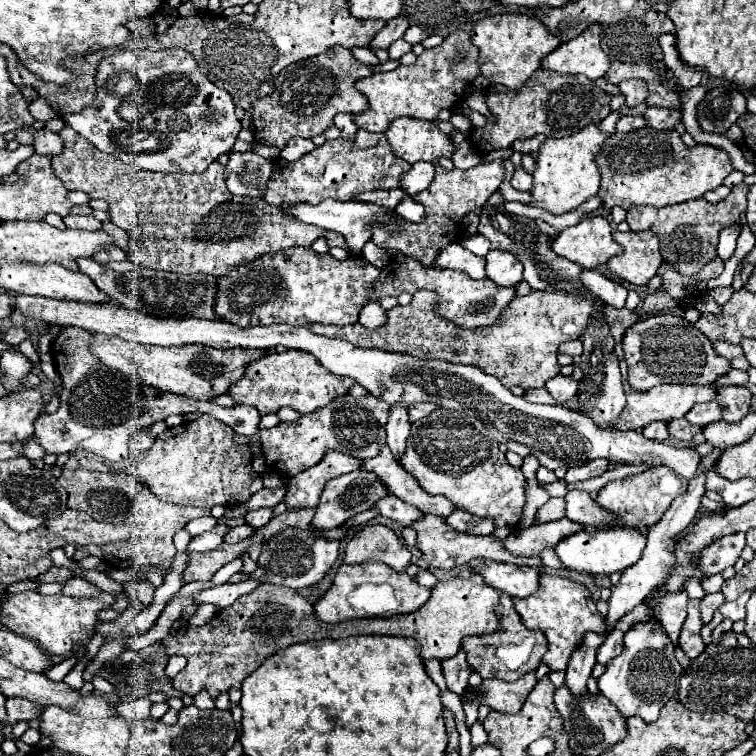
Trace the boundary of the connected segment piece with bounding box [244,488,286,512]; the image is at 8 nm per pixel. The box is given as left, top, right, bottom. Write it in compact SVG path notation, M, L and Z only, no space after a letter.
M262 488L258 494L254 494L254 496L244 504L244 508L246 508L246 512L252 512L252 510L262 508L262 506L274 508L276 504L282 502L284 492L286 492L286 488L280 488L280 490L268 490L268 488Z

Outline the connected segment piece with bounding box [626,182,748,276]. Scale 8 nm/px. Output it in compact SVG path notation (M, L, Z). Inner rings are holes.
M742 182L734 186L732 192L722 202L716 202L716 204L704 198L696 198L696 200L686 200L682 204L664 206L664 208L636 206L628 210L626 222L630 224L630 230L634 232L652 230L654 234L658 234L662 258L674 264L684 276L694 276L708 260L716 258L720 230L740 222L740 212L746 210L746 194L748 194L748 184Z

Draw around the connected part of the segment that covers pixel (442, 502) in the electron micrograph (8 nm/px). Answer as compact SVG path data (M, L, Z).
M384 446L376 458L364 460L360 468L366 472L374 472L380 478L380 482L388 488L390 494L398 496L406 504L420 508L422 512L446 518L454 510L454 506L444 496L432 496L432 494L424 492L420 488L420 484L416 482L416 478L412 474L404 472L404 468L392 456L388 446Z

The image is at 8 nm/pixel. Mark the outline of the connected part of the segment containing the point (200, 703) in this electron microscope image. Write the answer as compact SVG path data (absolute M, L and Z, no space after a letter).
M201 690L193 697L194 705L201 710L212 710L215 708L214 702L206 690Z

